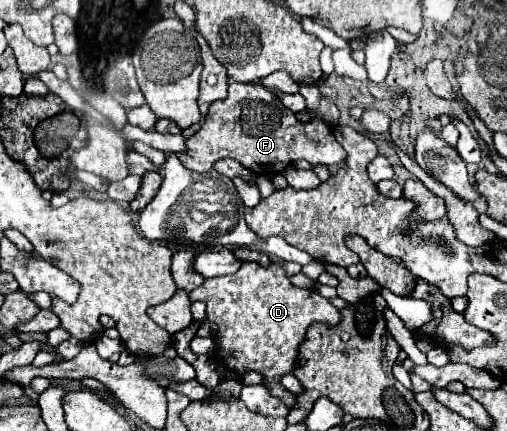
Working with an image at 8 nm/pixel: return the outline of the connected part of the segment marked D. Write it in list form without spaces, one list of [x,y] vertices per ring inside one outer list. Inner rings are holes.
[[[243,262],[241,268],[235,274],[229,276],[217,276],[217,278],[207,278],[203,280],[201,286],[189,292],[191,302],[205,302],[207,312],[209,312],[209,322],[217,324],[215,332],[215,342],[217,342],[217,360],[233,374],[239,378],[247,372],[257,372],[263,376],[263,386],[279,398],[289,410],[295,408],[297,396],[289,392],[281,384],[281,376],[291,374],[297,366],[297,356],[299,356],[299,346],[305,338],[307,328],[313,322],[321,322],[327,326],[337,326],[341,322],[341,312],[325,298],[321,298],[317,292],[309,288],[297,288],[289,282],[285,276],[281,264],[271,264],[269,268],[261,268],[255,262]]]

